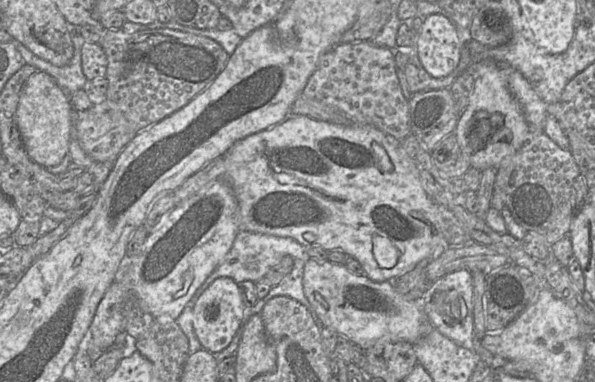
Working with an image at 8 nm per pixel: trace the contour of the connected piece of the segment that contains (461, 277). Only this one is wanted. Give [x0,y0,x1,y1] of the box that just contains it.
[421,270,475,350]

